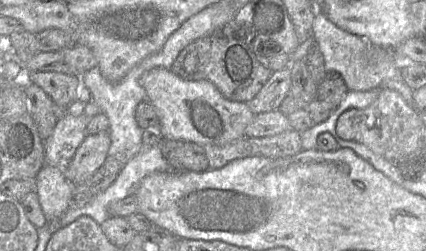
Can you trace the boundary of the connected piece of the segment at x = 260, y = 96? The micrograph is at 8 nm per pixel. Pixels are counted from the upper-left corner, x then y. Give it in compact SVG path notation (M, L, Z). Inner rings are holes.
M290 68L274 71L259 93L246 104L255 115L275 111L280 107L290 87Z

